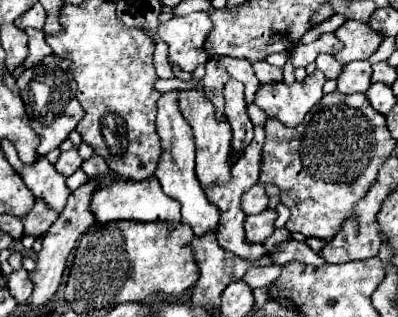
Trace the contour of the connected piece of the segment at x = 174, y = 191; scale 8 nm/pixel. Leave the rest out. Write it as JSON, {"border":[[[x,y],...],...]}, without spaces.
{"border":[[[168,91],[162,93],[158,99],[158,133],[164,145],[164,157],[154,175],[160,181],[164,193],[182,205],[182,221],[192,225],[196,237],[202,237],[206,233],[216,233],[220,223],[220,209],[206,199],[206,195],[202,193],[202,185],[194,173],[194,137],[190,125],[180,115],[176,97],[178,91]]]}

